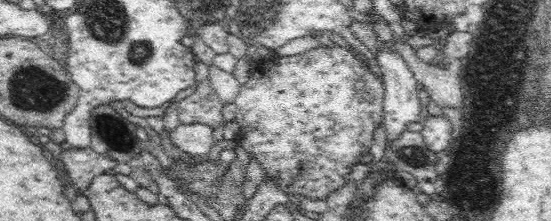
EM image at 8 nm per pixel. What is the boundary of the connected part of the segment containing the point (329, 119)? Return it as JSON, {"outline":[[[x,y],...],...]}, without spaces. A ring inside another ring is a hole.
{"outline":[[[321,40],[317,48],[293,58],[277,56],[251,67],[249,80],[233,96],[237,105],[234,122],[241,126],[235,142],[257,160],[269,180],[277,180],[275,184],[285,194],[325,201],[328,194],[348,189],[345,178],[351,166],[367,154],[375,129],[381,125],[381,100],[383,85],[367,63],[347,48]],[[323,172],[327,182],[295,180],[309,180]]]}

